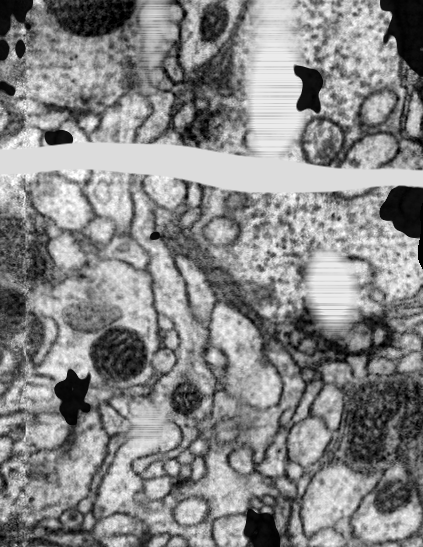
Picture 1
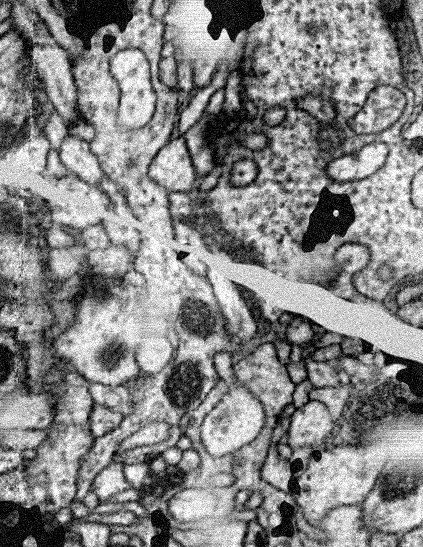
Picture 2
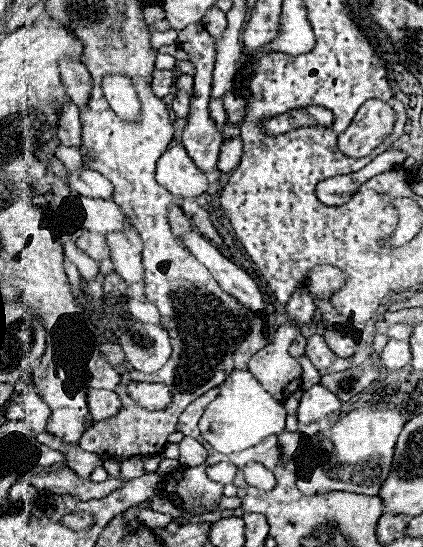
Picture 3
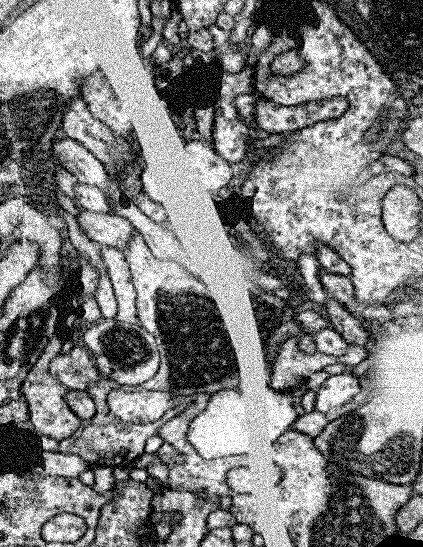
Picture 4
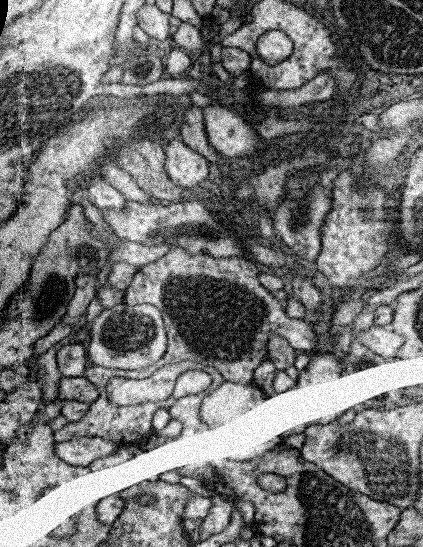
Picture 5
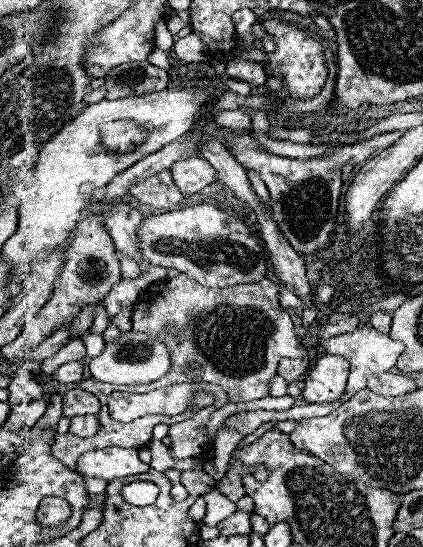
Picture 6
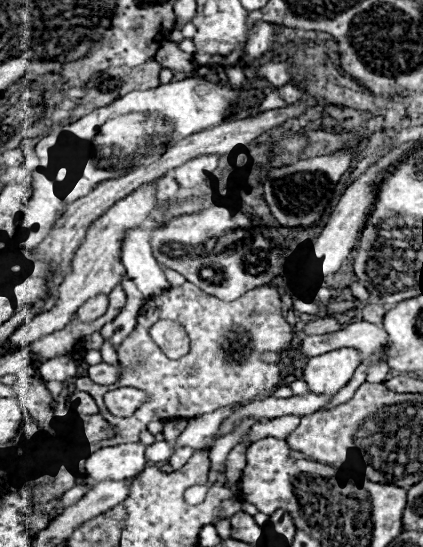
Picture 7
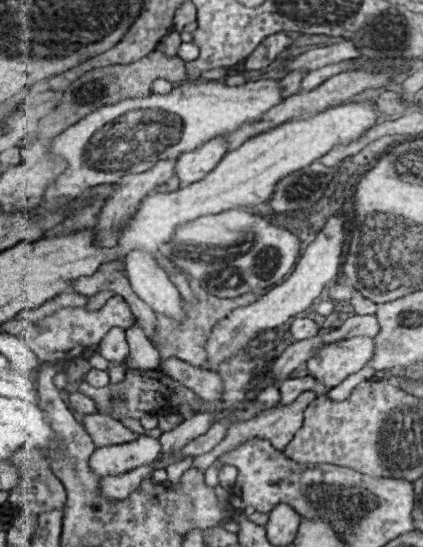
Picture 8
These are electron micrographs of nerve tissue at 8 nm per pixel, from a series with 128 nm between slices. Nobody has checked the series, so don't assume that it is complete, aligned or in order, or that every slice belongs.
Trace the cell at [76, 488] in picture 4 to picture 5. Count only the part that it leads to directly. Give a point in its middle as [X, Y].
[31, 464]

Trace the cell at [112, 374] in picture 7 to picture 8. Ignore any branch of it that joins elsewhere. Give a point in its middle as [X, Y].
[96, 378]

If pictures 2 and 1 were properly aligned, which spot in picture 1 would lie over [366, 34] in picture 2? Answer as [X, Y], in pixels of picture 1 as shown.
[362, 30]

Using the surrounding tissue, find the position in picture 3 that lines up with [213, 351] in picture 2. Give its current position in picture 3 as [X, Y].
[216, 345]

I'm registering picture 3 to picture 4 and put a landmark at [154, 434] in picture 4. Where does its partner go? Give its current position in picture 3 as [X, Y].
[170, 428]

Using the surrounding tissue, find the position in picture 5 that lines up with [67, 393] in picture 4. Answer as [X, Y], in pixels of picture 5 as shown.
[73, 378]

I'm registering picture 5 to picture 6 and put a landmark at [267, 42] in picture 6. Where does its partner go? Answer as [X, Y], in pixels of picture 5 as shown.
[260, 24]

